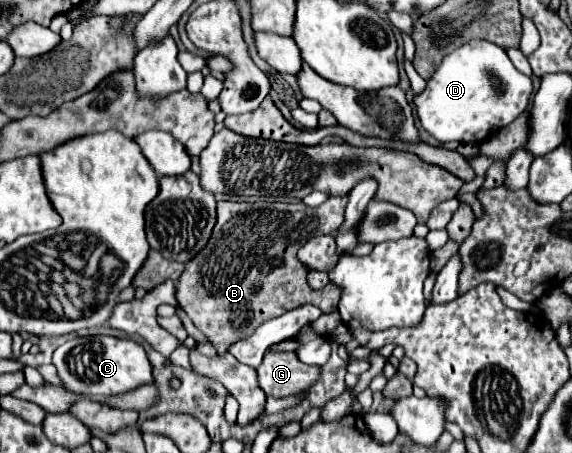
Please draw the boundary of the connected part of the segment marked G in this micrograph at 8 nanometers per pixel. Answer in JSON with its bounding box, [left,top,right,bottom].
[257,351,321,397]

